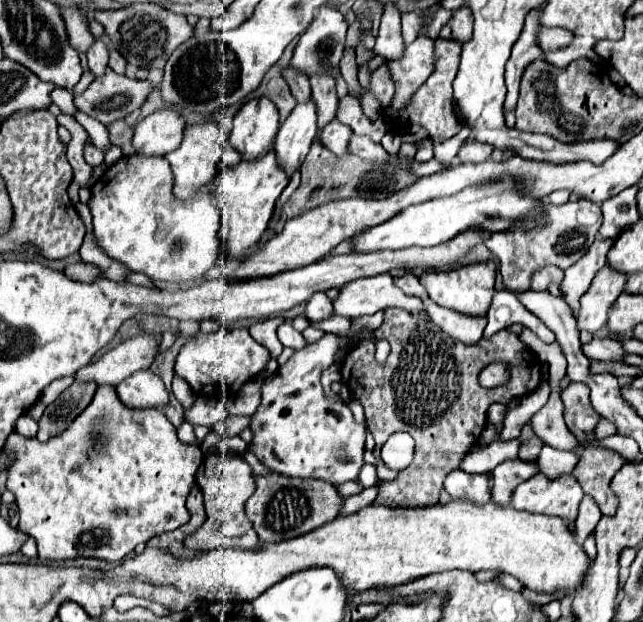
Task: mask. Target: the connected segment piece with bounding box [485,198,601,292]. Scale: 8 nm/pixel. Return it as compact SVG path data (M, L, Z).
M581 198L579 202L567 202L563 206L547 204L545 212L549 216L549 224L543 228L535 228L531 232L511 230L501 234L491 234L485 246L497 256L499 270L503 274L503 284L511 292L525 292L529 290L529 278L537 268L553 264L561 270L573 266L593 244L595 234L601 226L601 208L591 200Z

